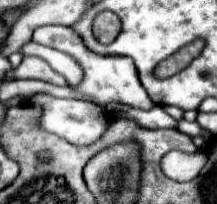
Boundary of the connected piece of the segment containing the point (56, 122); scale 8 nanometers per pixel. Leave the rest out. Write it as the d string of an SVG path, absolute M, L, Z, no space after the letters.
M35 94L29 98L31 104L43 108L41 126L75 146L95 142L107 128L105 108L83 102L83 100L61 100L51 94Z

